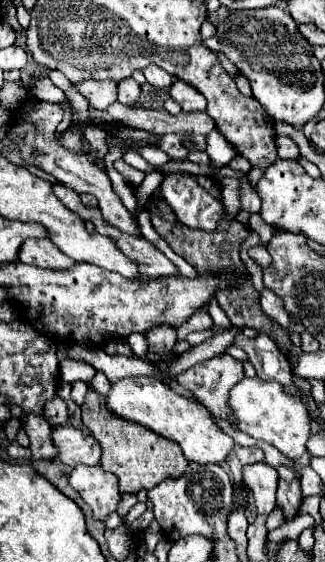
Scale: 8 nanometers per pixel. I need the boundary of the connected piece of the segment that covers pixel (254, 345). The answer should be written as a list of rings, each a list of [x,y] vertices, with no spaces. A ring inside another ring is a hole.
[[[244,334],[236,336],[236,346],[240,346],[250,362],[254,364],[258,376],[262,380],[276,380],[280,382],[288,392],[298,392],[298,388],[292,384],[292,376],[290,376],[290,362],[288,358],[276,348],[276,344],[272,342],[272,338],[268,338],[266,334],[258,334],[254,340],[248,340]]]

